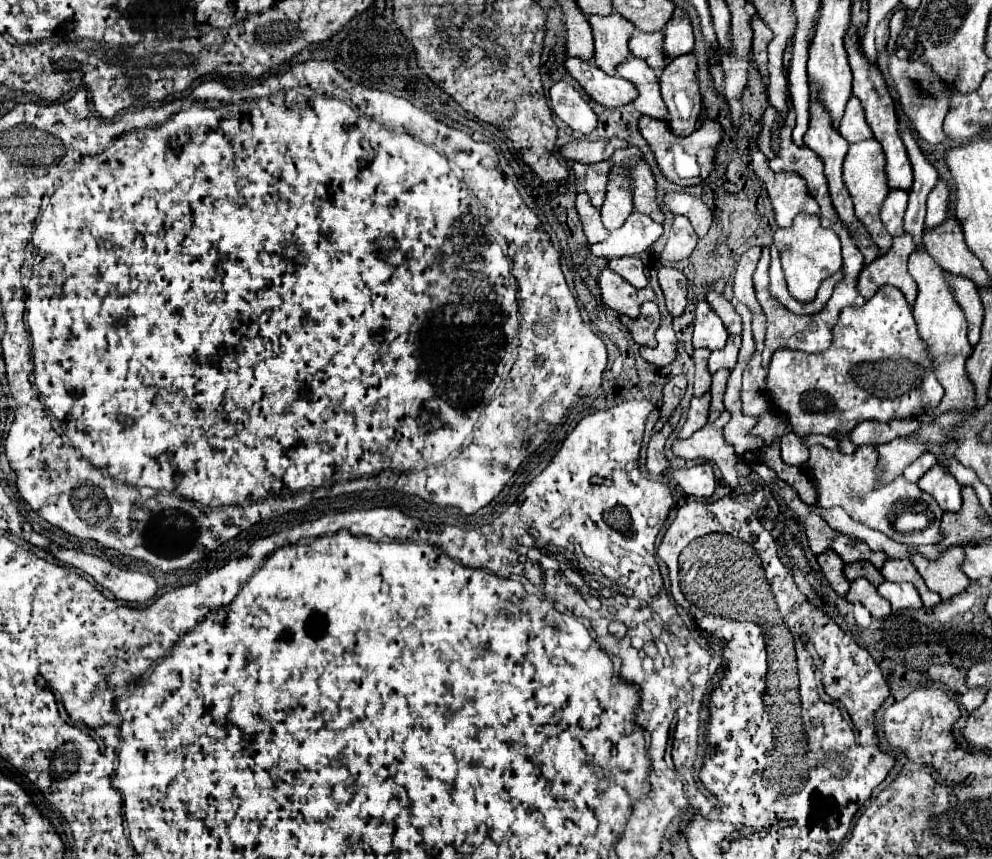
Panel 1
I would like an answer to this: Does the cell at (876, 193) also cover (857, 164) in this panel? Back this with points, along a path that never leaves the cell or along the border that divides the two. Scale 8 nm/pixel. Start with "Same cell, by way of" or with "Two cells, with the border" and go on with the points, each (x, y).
Same cell, by way of (864, 182)

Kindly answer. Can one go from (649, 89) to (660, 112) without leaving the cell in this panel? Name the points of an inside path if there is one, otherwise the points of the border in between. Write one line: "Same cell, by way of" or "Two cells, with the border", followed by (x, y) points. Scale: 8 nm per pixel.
Same cell, by way of (650, 102)

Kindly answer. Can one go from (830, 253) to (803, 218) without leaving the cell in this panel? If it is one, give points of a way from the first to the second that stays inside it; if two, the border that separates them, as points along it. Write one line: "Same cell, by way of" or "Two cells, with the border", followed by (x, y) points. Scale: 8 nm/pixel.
Same cell, by way of (816, 254)

